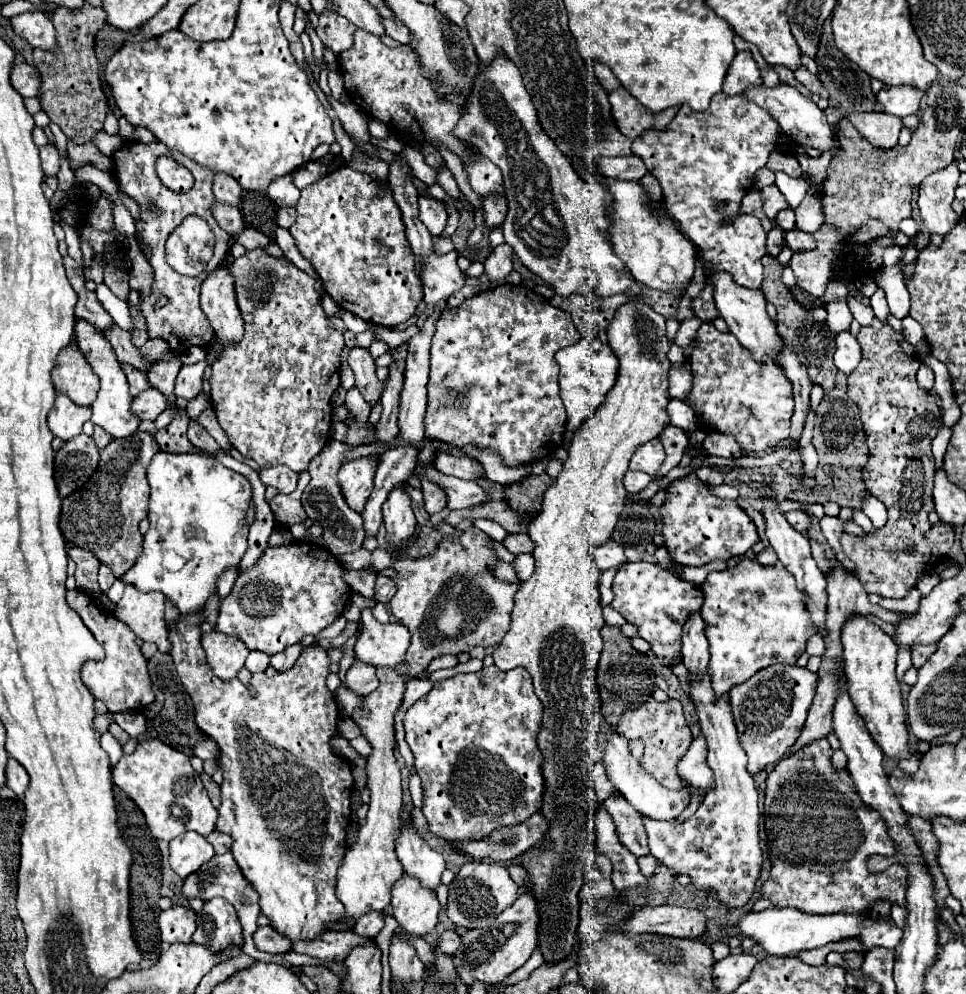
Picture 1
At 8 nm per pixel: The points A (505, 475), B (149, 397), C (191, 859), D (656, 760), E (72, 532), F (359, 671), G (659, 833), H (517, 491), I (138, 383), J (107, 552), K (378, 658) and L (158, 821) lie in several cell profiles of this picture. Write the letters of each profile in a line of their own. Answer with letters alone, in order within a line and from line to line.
A
B
C
D
E J
F
G
H
I
K
L

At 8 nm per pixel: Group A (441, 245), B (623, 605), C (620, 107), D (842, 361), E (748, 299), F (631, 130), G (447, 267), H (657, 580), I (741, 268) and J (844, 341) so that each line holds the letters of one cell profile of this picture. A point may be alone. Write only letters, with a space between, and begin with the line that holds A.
A
B H
C F
D J
E
G
I

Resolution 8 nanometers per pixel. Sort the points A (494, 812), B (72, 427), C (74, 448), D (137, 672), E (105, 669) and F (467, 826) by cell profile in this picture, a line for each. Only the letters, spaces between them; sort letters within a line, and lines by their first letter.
A F
B
C
D E

